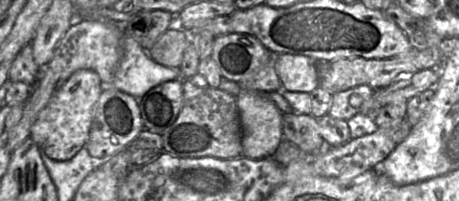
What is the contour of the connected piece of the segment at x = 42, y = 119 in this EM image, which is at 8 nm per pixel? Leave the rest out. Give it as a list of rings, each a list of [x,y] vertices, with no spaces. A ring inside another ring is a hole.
[[[81,69],[73,73],[39,113],[29,138],[50,159],[70,160],[86,145],[94,110],[104,87],[99,75],[93,70]]]

